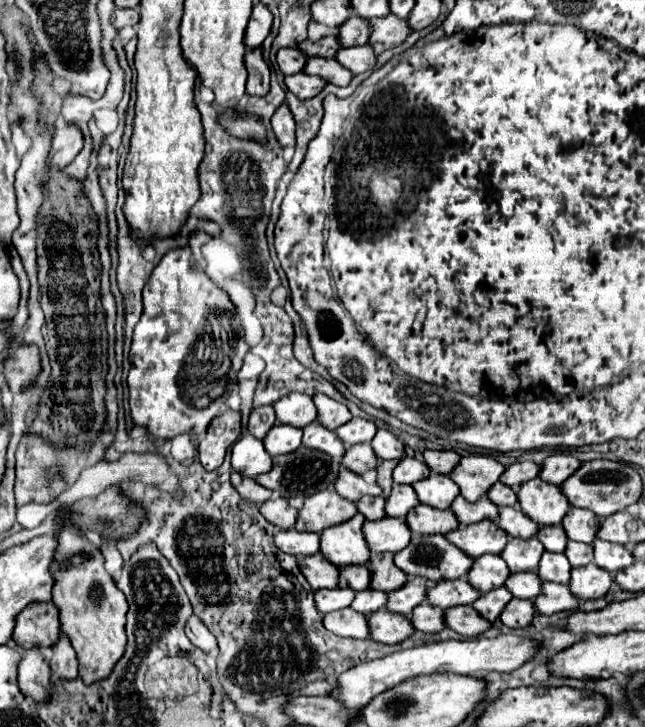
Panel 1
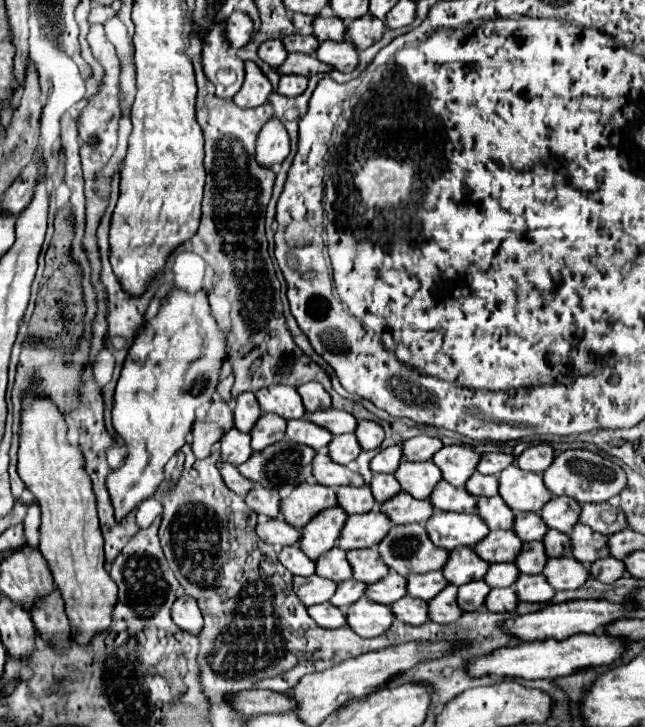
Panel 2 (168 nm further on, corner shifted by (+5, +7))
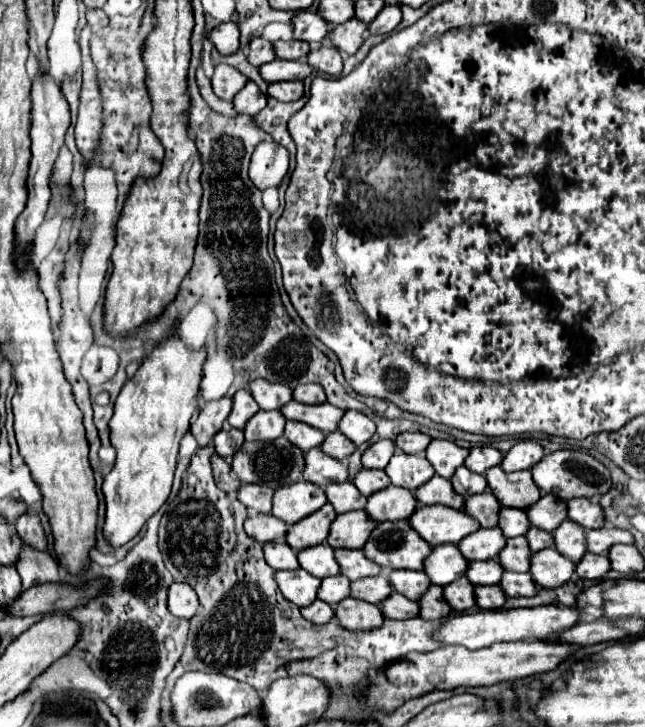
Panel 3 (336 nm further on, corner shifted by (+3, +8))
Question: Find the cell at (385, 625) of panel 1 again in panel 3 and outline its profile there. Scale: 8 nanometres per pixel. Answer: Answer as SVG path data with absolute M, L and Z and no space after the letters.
M346 598L338 604L334 604L334 612L338 622L346 628L346 630L374 630L380 628L384 622L382 610L376 604L368 604L364 600L356 600L356 598Z

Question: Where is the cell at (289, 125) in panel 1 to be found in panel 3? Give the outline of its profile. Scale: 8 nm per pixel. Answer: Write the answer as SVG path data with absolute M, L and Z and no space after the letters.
M262 142L256 146L250 162L250 180L256 188L266 190L270 186L280 186L288 172L288 150L274 142Z

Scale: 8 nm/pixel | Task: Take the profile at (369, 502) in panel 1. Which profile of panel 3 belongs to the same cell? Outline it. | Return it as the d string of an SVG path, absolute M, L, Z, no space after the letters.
M352 482L328 484L326 496L328 496L328 502L336 508L338 514L350 512L350 510L362 510L368 502Z

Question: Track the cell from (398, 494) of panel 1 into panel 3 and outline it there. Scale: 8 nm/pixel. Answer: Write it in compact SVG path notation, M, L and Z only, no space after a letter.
M362 470L356 478L354 478L356 488L368 498L378 490L384 490L386 486L390 486L390 478L384 470Z

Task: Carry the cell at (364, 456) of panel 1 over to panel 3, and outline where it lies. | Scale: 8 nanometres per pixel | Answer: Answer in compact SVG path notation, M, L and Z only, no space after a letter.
M340 432L328 434L326 440L324 440L324 444L322 444L322 448L324 448L324 452L326 452L328 456L332 456L332 458L336 458L336 460L346 460L346 458L356 450L356 446L352 444L352 440L348 440L348 438L346 438L344 434L340 434Z

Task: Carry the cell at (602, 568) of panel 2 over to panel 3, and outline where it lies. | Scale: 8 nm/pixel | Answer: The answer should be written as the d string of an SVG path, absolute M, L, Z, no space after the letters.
M586 554L580 564L576 564L576 572L584 580L602 580L612 570L608 556L602 554Z

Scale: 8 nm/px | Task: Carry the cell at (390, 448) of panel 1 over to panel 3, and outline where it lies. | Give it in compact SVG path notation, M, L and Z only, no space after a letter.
M348 410L344 414L344 420L340 420L340 432L348 436L356 446L360 446L376 434L376 424L362 412Z

